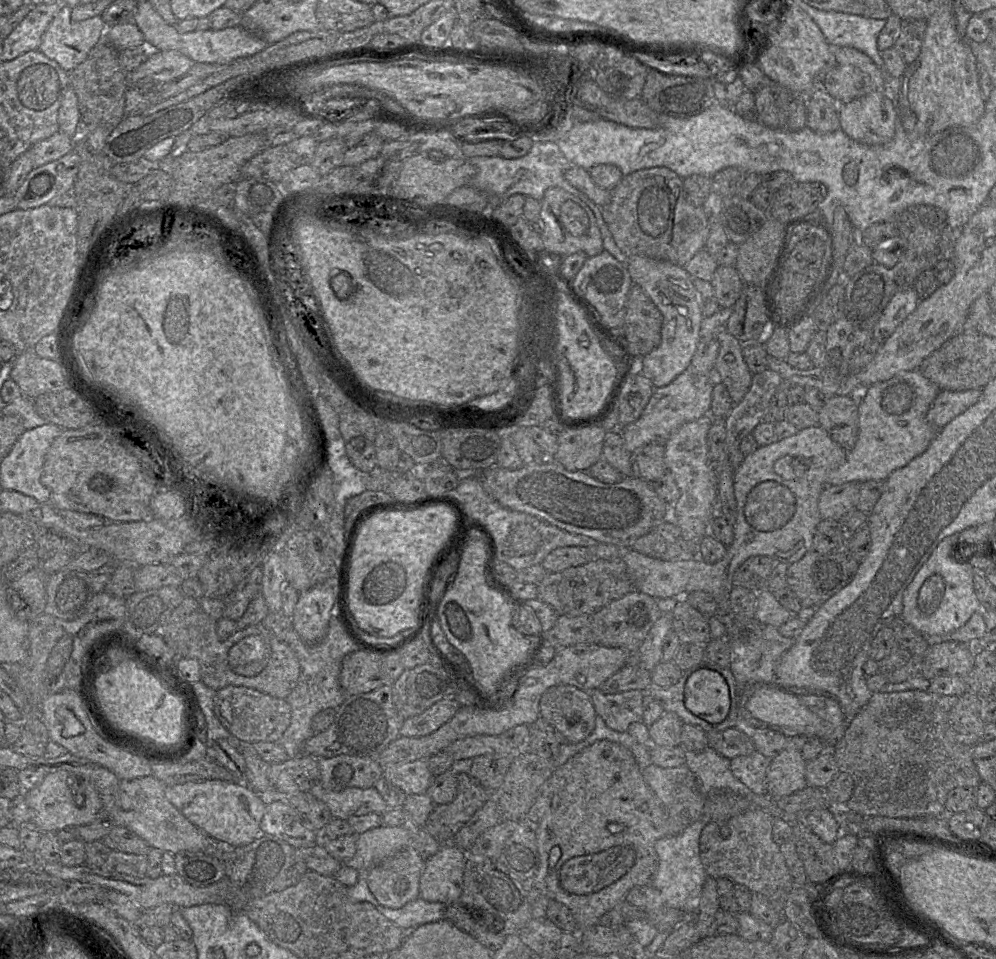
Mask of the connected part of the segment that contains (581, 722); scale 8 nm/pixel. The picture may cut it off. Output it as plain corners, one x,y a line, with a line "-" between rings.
572,685
548,688
540,699
539,713
569,743
587,738
597,717
589,692

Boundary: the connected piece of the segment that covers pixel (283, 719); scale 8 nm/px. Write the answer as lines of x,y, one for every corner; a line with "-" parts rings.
237,686
216,692
214,713
238,743
278,742
291,721
291,706
285,699

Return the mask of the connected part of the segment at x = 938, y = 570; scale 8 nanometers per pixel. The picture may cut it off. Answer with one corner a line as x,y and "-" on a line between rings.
958,534
943,539
917,572
903,595
901,619
929,641
941,639
942,636
959,629
980,609
973,585
974,568
954,558
957,542

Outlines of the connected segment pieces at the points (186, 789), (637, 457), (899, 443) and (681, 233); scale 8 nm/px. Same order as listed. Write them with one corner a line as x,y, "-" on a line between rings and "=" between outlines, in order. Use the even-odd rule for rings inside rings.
203,780
166,786
165,797
191,823
217,842
239,847
261,836
260,822
266,804
263,797
243,781
=
649,443
632,453
634,474
652,482
667,471
665,464
665,443
=
919,370
903,371
889,380
870,385
858,398
859,432
855,446
845,462
827,478
827,485
847,482
885,481
898,468
922,454
937,433
926,419
940,388
=
653,167
623,176
612,189
610,202
601,212
613,239
620,250
629,256
645,256
668,261
685,267
692,257
705,248
709,236
709,221
702,206
695,206
686,199
683,179
666,167

